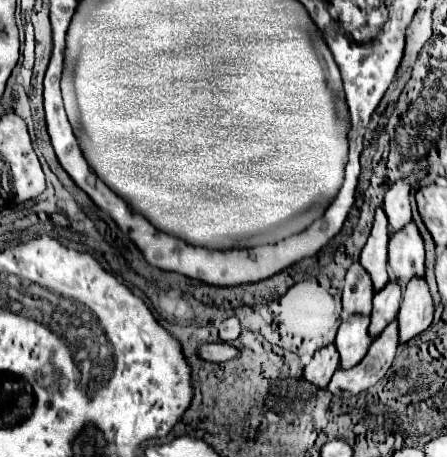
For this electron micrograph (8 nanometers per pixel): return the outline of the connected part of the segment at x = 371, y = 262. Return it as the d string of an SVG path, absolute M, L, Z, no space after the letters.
M377 208L369 240L359 254L359 264L363 264L365 272L369 274L373 282L373 292L379 292L389 282L387 278L387 242L389 242L387 218L383 216L383 210Z

